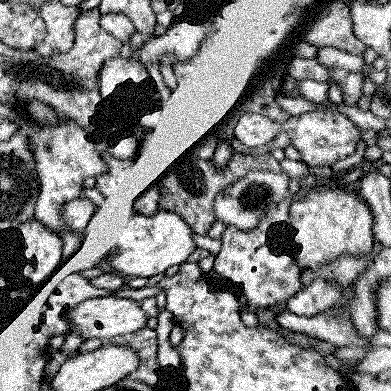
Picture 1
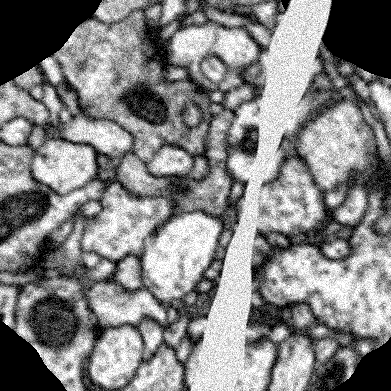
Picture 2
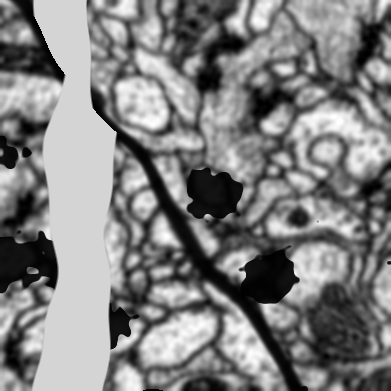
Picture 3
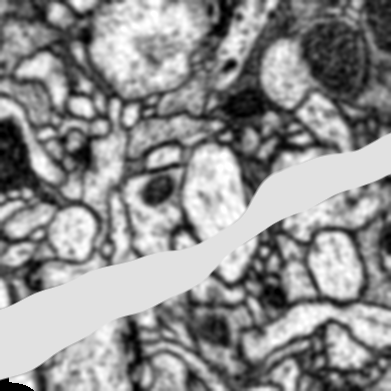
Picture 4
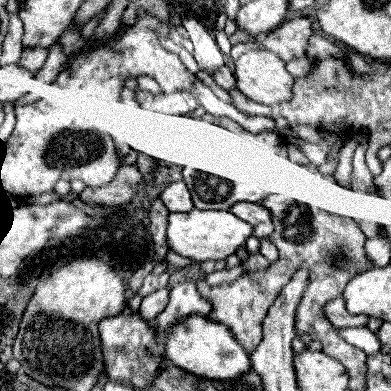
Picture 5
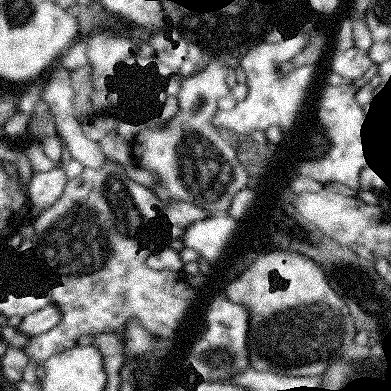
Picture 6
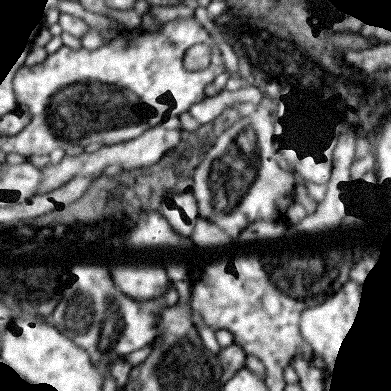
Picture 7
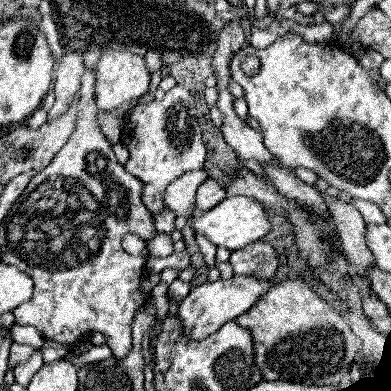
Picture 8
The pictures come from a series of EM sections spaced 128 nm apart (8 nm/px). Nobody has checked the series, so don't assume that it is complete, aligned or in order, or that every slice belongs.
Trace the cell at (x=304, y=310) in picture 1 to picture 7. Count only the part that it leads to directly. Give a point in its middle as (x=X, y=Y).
(x=88, y=309)

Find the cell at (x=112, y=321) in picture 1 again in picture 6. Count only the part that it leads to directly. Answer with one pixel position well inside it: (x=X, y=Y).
(x=75, y=373)

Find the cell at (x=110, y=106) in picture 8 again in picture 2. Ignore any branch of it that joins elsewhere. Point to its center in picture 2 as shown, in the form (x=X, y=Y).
(x=63, y=165)

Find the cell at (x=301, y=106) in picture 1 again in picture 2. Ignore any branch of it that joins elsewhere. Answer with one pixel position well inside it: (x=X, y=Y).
(x=174, y=73)

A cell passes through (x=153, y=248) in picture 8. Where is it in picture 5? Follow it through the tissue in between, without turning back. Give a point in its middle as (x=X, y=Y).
(x=256, y=260)

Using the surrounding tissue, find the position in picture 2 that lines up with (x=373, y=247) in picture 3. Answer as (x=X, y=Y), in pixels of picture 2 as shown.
(x=367, y=92)

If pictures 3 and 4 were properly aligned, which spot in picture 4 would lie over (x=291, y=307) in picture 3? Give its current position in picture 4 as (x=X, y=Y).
(x=305, y=92)

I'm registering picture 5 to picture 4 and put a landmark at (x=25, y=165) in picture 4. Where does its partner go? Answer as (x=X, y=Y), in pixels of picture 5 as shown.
(x=198, y=6)

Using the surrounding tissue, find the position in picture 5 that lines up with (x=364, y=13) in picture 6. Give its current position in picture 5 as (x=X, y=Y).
(x=7, y=23)

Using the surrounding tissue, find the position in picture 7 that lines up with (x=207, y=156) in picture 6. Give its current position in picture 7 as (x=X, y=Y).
(x=229, y=176)

